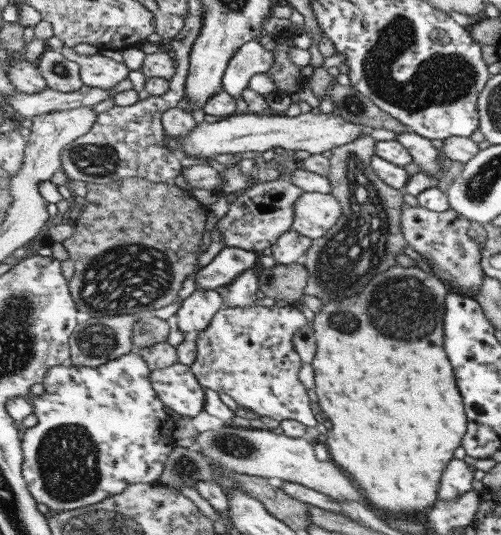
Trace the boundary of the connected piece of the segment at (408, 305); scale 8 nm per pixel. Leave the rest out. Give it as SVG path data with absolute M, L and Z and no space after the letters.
M396 264L379 274L372 283L368 283L368 287L362 293L358 293L354 297L348 297L339 302L322 301L320 312L314 315L311 323L317 337L317 354L311 363L314 369L314 388L318 395L320 411L332 419L332 431L327 431L325 441L330 458L354 477L356 484L362 487L362 493L371 502L371 507L376 507L378 511L392 516L404 514L420 517L438 500L438 487L443 469L446 467L447 461L453 458L452 451L462 444L462 435L466 431L465 413L462 413L463 401L460 401L461 393L458 393L458 389L456 389L453 369L443 348L443 299L448 294L448 289L434 275L428 275L416 266L402 267Z

